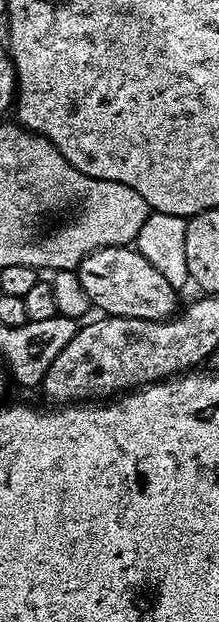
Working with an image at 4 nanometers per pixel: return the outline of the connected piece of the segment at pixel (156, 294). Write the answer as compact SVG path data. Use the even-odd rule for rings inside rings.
M108 246L91 252L77 265L76 272L79 284L83 284L83 292L87 292L90 303L96 309L98 306L102 315L163 322L178 313L178 287L167 284L163 272L159 272L159 268L135 248Z

